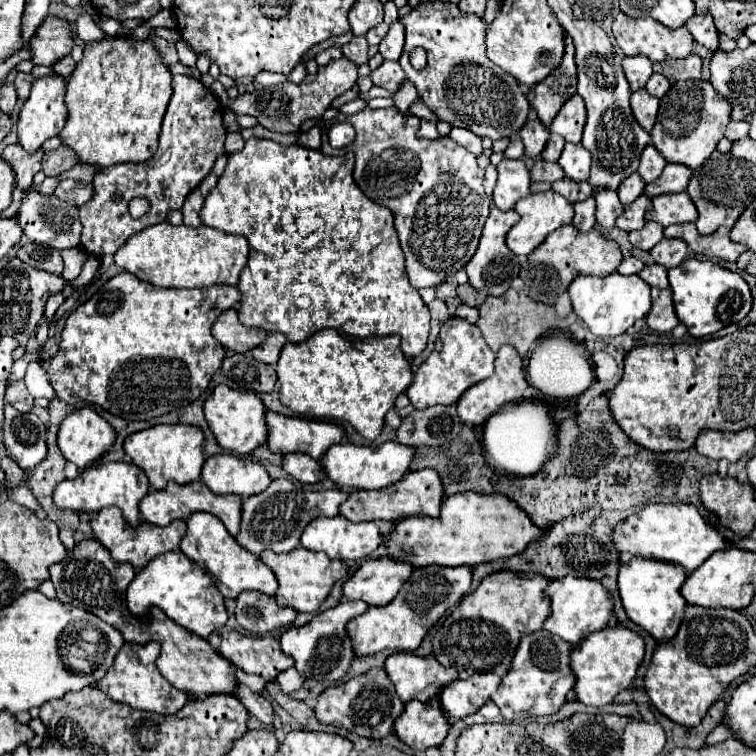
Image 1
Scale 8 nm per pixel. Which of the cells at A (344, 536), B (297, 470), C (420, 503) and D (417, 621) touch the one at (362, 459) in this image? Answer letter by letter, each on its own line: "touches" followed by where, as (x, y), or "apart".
A: apart
B: touches (323, 468)
C: touches (384, 486)
D: apart

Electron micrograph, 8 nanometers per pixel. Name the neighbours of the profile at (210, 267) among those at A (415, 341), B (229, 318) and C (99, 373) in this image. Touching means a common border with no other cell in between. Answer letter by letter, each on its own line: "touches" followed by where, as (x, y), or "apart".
A: touches (233, 234)
B: apart
C: touches (175, 287)

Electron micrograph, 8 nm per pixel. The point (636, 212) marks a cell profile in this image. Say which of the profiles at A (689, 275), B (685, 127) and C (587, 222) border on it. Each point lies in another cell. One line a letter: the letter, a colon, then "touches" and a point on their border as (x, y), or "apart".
A: apart
B: apart
C: apart

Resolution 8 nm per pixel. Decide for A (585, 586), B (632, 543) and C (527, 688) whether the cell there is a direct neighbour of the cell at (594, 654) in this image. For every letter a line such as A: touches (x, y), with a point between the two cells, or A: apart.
A: touches (590, 634)
B: apart
C: touches (571, 668)

